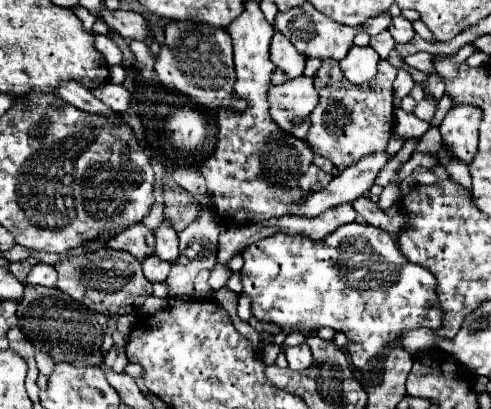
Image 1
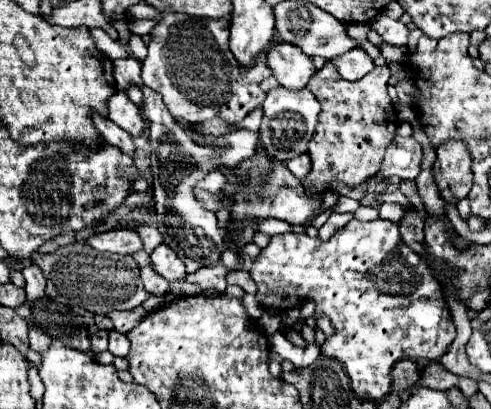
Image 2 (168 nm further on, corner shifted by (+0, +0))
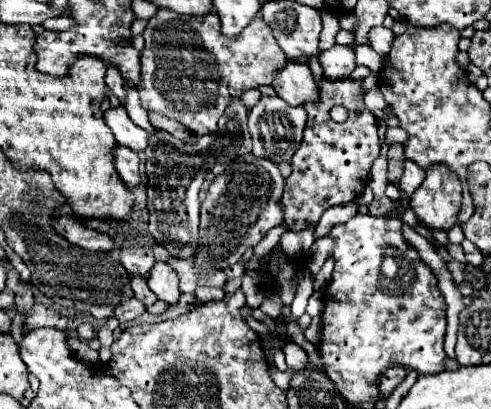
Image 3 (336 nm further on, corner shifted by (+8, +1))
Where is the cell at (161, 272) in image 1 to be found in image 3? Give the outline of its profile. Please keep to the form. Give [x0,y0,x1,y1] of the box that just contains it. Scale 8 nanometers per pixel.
[130,276,156,304]

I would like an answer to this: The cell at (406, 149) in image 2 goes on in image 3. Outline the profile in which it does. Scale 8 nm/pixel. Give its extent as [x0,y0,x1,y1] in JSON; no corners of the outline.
[398,160,426,196]

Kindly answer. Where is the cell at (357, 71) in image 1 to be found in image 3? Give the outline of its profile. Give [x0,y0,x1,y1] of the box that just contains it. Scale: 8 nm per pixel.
[318,46,356,80]

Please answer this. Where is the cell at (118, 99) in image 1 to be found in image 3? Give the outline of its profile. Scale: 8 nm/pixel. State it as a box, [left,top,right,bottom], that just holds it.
[104,106,148,152]

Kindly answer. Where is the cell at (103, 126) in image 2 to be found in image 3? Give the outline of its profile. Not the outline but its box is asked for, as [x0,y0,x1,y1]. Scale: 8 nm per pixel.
[116,146,140,188]

